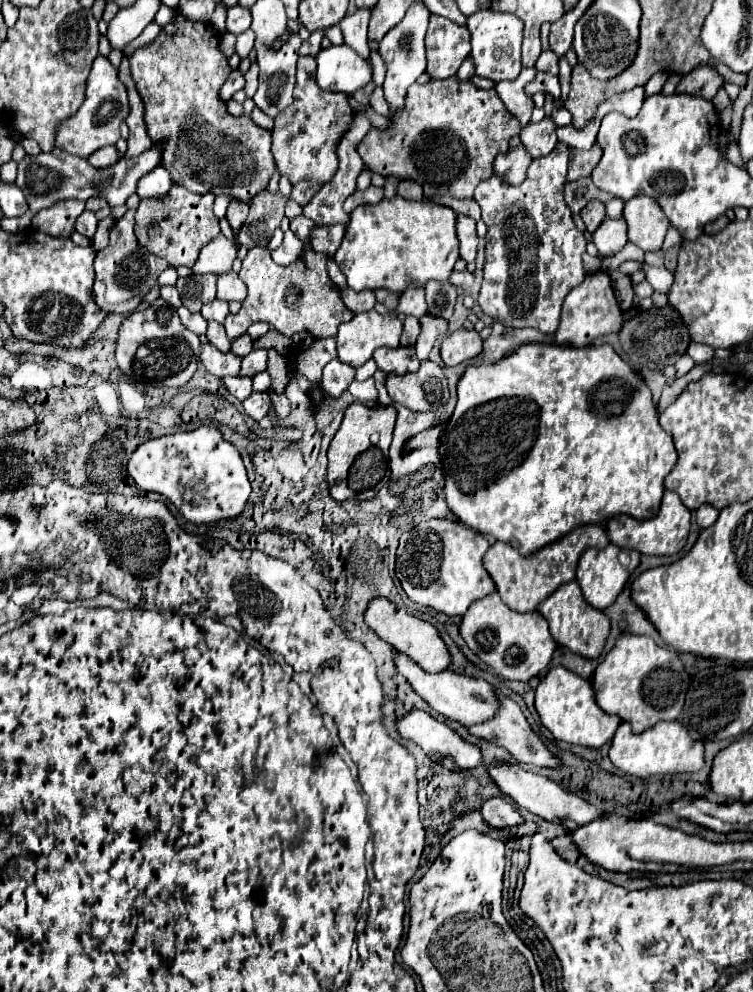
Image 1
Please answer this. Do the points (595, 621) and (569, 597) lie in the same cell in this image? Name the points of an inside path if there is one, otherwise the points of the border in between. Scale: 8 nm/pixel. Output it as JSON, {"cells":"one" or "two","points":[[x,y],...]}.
{"cells":"one","points":[[583,607]]}

